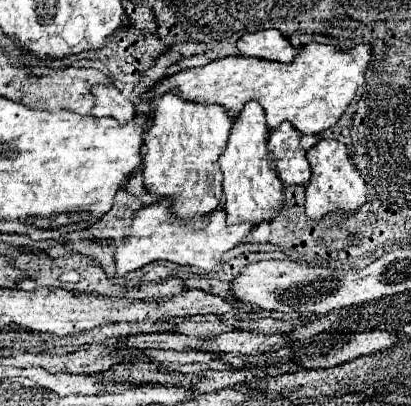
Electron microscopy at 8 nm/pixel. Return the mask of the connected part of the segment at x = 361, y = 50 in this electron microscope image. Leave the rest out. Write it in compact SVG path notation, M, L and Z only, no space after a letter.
M317 42L303 46L293 64L229 56L213 60L201 68L183 70L163 78L153 90L143 94L143 100L151 102L167 92L177 92L177 96L185 98L187 102L221 104L227 108L229 118L237 118L247 102L257 100L265 110L269 130L275 130L281 126L281 122L289 120L301 134L319 134L331 128L349 106L355 90L363 84L363 74L369 60L371 48L367 44L351 50L337 50L335 46Z

